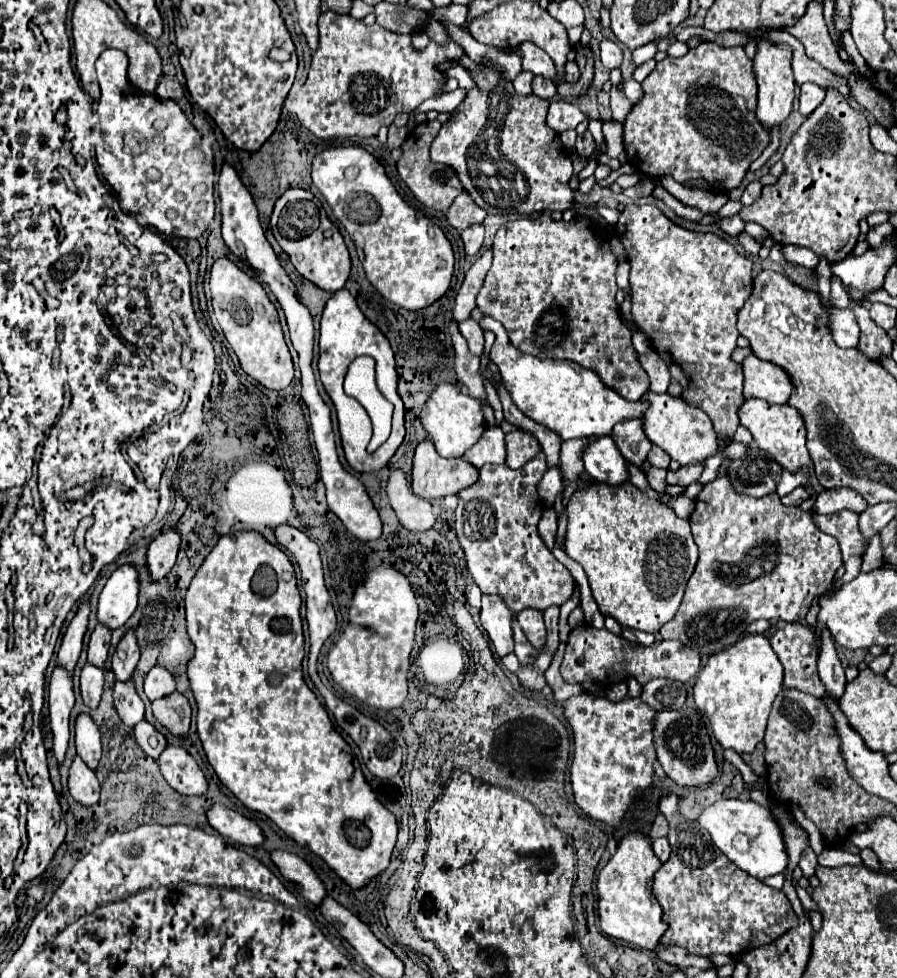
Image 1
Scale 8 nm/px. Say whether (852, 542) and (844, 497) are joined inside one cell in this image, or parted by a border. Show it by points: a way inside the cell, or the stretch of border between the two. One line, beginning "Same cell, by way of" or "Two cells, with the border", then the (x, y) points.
Two cells, with the border (813, 510), (816, 511), (818, 514), (828, 515), (846, 509), (853, 510), (854, 512), (857, 512), (859, 515)

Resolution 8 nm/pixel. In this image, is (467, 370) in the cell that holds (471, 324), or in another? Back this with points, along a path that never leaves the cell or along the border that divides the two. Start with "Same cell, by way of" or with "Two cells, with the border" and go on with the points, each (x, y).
Two cells, with the border (457, 321), (460, 334), (462, 334), (462, 336), (464, 336), (464, 338), (466, 339), (469, 349), (476, 356), (480, 357)

